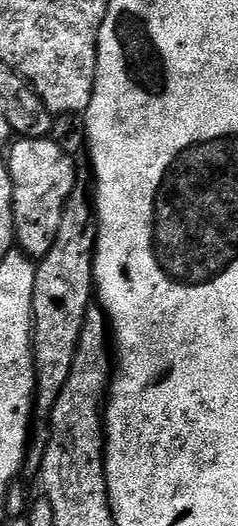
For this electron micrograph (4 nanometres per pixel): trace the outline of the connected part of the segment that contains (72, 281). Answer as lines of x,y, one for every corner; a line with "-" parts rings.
83,208
64,211
55,246
40,259
36,269
33,344
36,351
36,387
40,391
62,391
70,378
86,312
93,302
94,250
97,236
92,229
87,229
88,220
89,216

